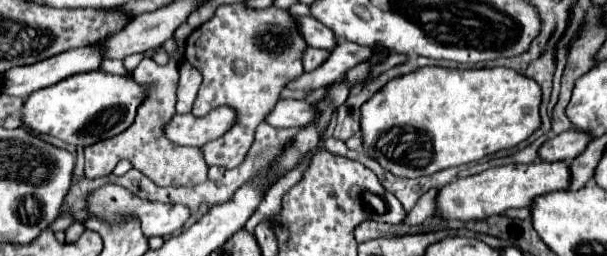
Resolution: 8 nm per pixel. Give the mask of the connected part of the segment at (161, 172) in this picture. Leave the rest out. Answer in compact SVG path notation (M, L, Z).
M170 56L168 64L160 66L152 58L144 58L136 70L132 72L132 78L140 84L150 86L148 98L144 100L144 106L140 106L138 116L134 124L124 130L122 134L108 138L104 142L96 142L88 148L84 148L84 174L86 178L100 178L110 174L120 160L130 160L132 166L142 166L144 174L152 174L152 180L160 186L188 186L188 184L200 184L204 178L208 178L208 164L204 162L202 150L194 146L176 146L164 136L164 126L170 122L170 118L176 114L176 86L178 86L178 60Z

